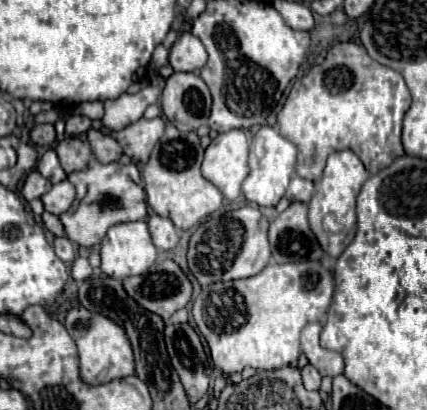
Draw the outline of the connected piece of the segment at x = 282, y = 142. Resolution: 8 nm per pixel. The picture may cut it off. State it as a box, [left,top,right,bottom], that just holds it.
[243,125,297,207]

